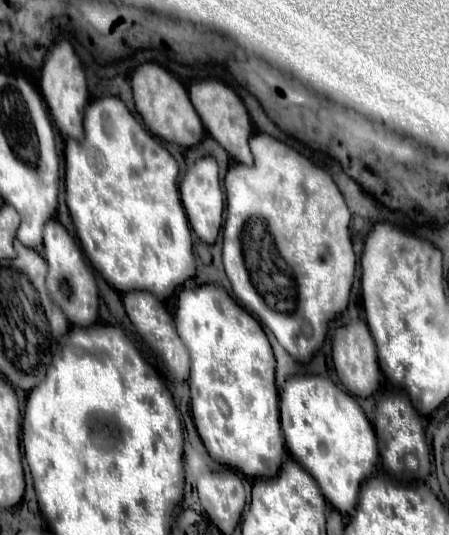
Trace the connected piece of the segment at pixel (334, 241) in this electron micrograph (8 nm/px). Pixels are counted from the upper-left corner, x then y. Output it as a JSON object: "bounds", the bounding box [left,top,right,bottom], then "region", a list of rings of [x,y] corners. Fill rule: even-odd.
{"bounds":[224,134,356,364],"region":[[[254,134],[250,138],[250,148],[254,164],[232,164],[224,180],[224,270],[236,300],[276,336],[280,346],[296,362],[306,364],[324,344],[330,322],[348,308],[356,270],[356,258],[350,240],[350,210],[330,174],[298,154],[294,148],[288,148],[284,142],[278,142],[268,134]],[[250,218],[264,220],[270,234],[240,234]],[[306,322],[310,324],[310,336],[302,336],[302,326]]]}

